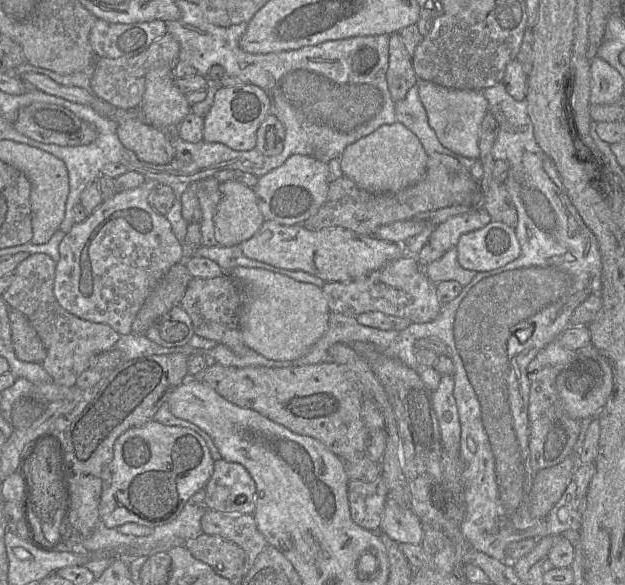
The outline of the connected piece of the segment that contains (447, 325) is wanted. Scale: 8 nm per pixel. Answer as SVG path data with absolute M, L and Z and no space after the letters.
M502 82L484 88L483 96L488 101L488 111L498 125L498 134L492 147L494 160L508 161L509 169L503 184L517 211L517 225L514 228L520 243L520 256L508 264L486 272L478 272L472 281L463 287L452 301L442 304L439 315L430 322L410 323L404 330L380 330L358 323L355 316L330 311L327 328L321 338L304 356L292 361L267 359L253 350L237 356L228 347L217 345L203 350L189 345L167 348L145 336L134 333L120 335L115 348L124 356L124 362L153 355L181 353L186 356L202 354L216 364L237 368L269 367L283 368L316 364L329 361L328 350L335 343L352 345L357 341L370 342L388 357L400 360L418 370L415 360L415 342L421 338L438 338L450 349L454 363L453 396L456 402L461 428L460 456L463 460L462 487L465 513L461 522L464 538L476 550L500 561L507 561L505 548L508 544L525 538L539 539L544 536L562 536L567 530L580 530L583 503L576 496L576 483L571 481L560 500L552 510L541 518L533 517L528 508L528 495L535 473L530 468L528 407L530 380L527 367L535 356L550 342L558 339L570 324L575 308L590 294L599 293L601 287L602 263L597 240L581 219L576 208L564 192L559 189L543 168L545 153L533 133L533 125L527 113L525 100L515 100L506 91Z

